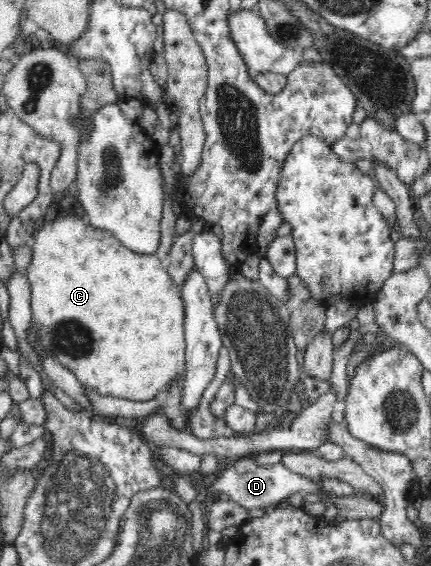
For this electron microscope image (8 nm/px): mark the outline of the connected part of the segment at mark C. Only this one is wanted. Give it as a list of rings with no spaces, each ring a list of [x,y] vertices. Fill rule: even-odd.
[[[76,216],[57,217],[54,223],[42,223],[40,231],[33,235],[30,243],[33,250],[31,265],[26,271],[26,278],[30,280],[32,304],[31,326],[35,331],[34,336],[40,342],[42,350],[64,367],[68,368],[84,386],[88,386],[103,396],[118,397],[130,401],[155,400],[160,393],[166,393],[172,381],[178,381],[186,371],[185,360],[185,307],[180,289],[174,284],[172,276],[167,272],[165,263],[156,254],[140,254],[127,249],[120,241],[116,240],[112,233],[92,228],[86,218]]]

